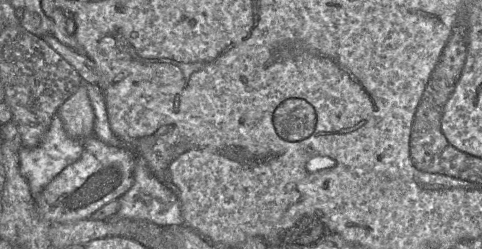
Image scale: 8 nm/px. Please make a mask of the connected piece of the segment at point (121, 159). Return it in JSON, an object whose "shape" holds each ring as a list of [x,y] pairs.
{"shape":[[[94,134],[83,140],[83,153],[75,163],[67,166],[35,198],[41,217],[51,223],[68,223],[89,219],[107,203],[119,199],[134,183],[134,153],[125,146],[111,146],[99,140]]]}

